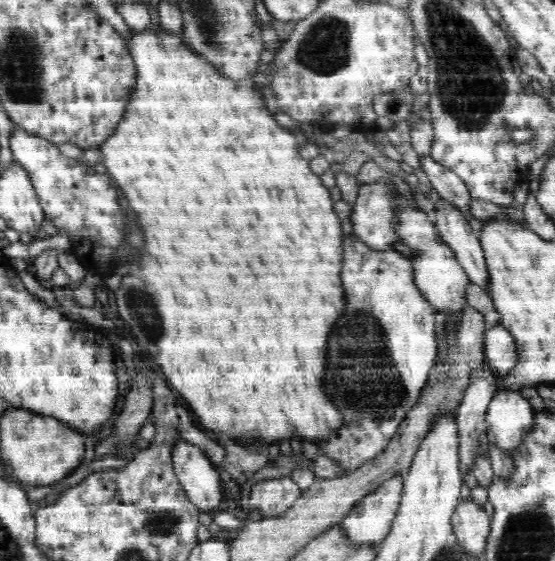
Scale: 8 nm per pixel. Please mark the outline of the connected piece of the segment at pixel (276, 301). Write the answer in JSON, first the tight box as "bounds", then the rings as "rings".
{"bounds":[97,26,345,448],"rings":[[[151,26],[141,32],[131,30],[131,36],[124,40],[129,40],[128,51],[133,52],[133,64],[137,64],[137,88],[132,90],[133,100],[128,100],[125,120],[121,119],[117,132],[113,131],[104,143],[97,146],[104,156],[98,168],[104,169],[106,175],[117,184],[137,186],[125,190],[121,188],[121,194],[137,214],[145,240],[141,248],[141,260],[129,268],[129,278],[123,278],[123,284],[115,292],[120,319],[129,326],[129,332],[137,344],[143,344],[141,348],[146,354],[155,358],[153,364],[161,368],[169,386],[175,388],[187,406],[199,416],[209,436],[221,436],[221,440],[229,440],[229,444],[241,444],[241,448],[257,448],[259,444],[263,444],[263,448],[273,448],[273,444],[285,444],[285,440],[305,440],[305,444],[319,444],[325,440],[325,436],[329,436],[331,430],[343,426],[341,414],[321,392],[321,376],[325,372],[325,344],[345,304],[343,286],[339,280],[339,264],[343,254],[341,222],[331,210],[333,201],[329,188],[310,169],[310,160],[300,156],[302,140],[290,129],[280,126],[275,116],[265,108],[262,92],[255,87],[253,78],[226,79],[193,49],[189,49],[181,35],[165,33],[161,26],[159,30]]]}

